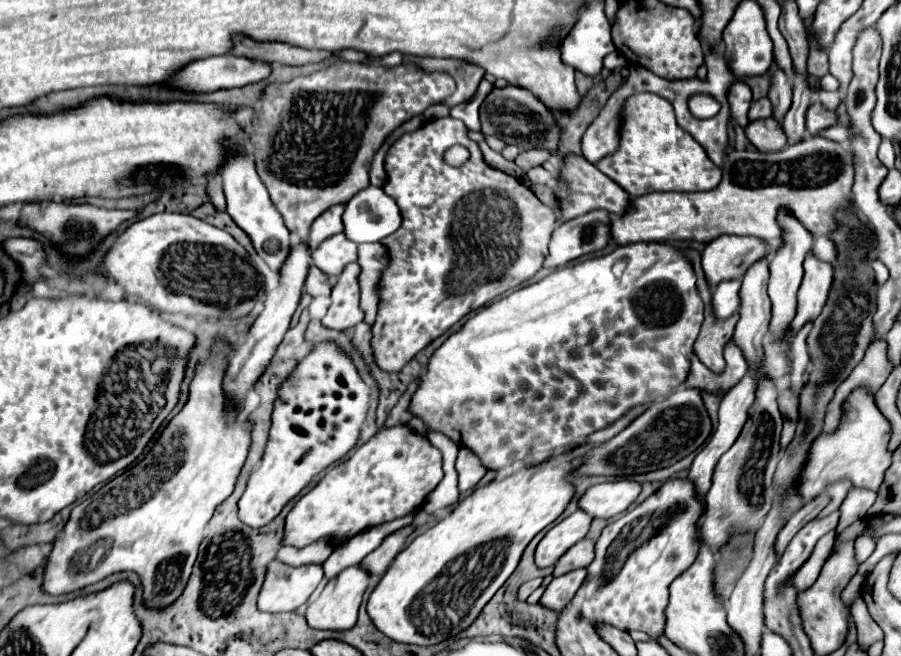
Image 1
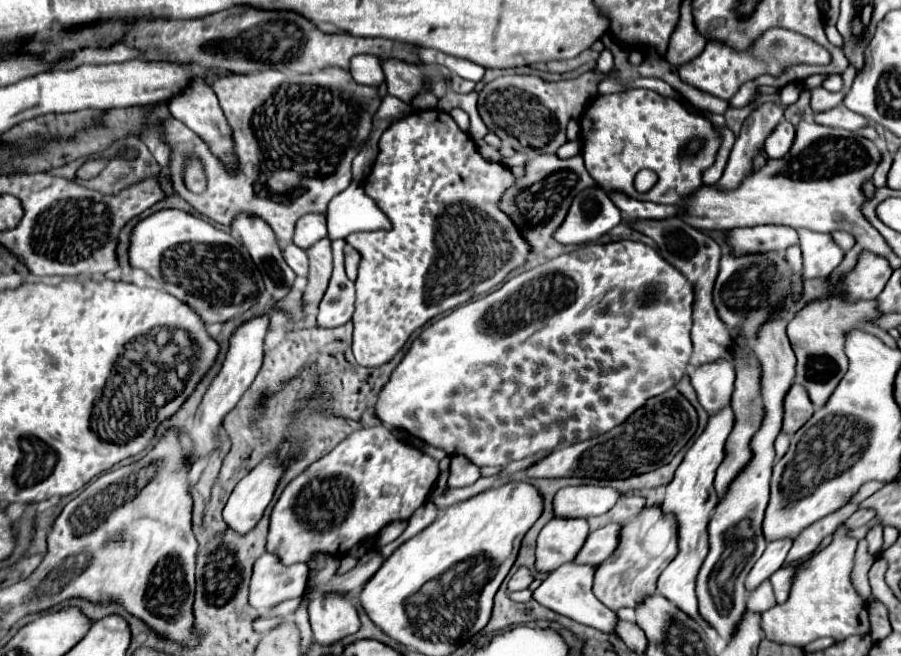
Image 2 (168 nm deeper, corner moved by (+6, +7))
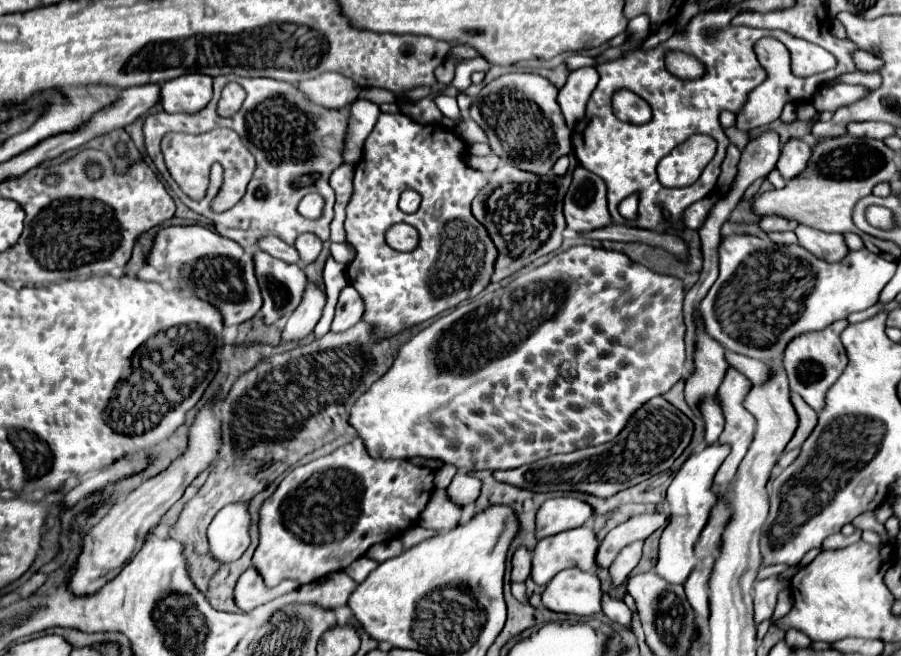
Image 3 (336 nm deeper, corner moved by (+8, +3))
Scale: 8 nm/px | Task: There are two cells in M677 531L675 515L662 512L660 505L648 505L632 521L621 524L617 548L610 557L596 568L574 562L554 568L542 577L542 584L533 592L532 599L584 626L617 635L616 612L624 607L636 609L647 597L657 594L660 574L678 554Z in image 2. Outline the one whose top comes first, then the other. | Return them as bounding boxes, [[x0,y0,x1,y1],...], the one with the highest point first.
[[593,505,678,612],[532,563,619,635]]

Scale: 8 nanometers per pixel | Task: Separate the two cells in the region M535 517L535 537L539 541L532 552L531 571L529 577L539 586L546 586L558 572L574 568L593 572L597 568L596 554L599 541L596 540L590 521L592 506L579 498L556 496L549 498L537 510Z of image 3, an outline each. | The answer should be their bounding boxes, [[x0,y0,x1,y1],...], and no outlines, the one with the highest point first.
[[535,496,592,540],[529,524,599,586]]

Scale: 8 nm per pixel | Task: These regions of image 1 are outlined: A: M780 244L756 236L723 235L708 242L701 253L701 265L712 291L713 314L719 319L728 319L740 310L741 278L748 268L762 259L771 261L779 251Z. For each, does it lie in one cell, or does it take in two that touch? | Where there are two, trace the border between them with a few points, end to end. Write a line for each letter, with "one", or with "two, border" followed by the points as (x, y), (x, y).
A: two, border (740, 279), (723, 279), (713, 289)

